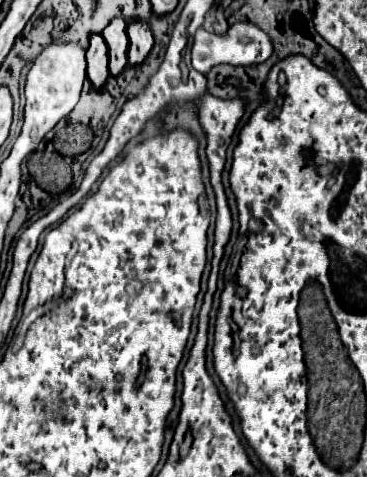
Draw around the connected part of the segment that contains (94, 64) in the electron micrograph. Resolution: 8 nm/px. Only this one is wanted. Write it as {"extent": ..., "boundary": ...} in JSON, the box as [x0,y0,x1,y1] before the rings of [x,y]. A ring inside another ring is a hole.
{"extent":[87,34,109,88],"boundary":[[[101,34],[89,36],[89,48],[87,48],[87,76],[93,82],[93,86],[101,88],[105,80],[109,78],[107,68],[107,44]]]}

